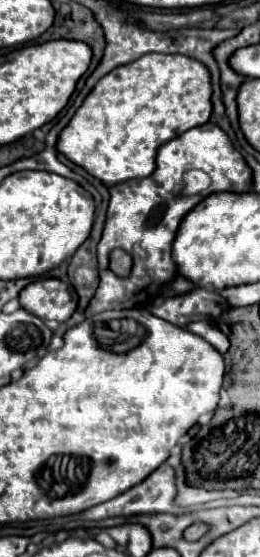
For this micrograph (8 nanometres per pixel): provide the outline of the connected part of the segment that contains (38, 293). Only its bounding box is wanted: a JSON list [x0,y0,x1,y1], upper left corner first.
[20,278,78,322]

